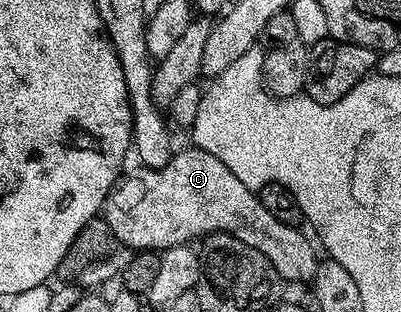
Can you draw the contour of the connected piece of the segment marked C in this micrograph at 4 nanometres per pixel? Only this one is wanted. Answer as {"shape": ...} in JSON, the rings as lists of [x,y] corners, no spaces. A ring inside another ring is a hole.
{"shape":[[[194,146],[187,148],[181,152],[176,151],[163,168],[135,166],[135,169],[128,169],[118,177],[107,196],[103,210],[103,218],[113,230],[116,241],[122,247],[137,252],[158,251],[192,243],[191,240],[202,239],[214,232],[229,233],[230,236],[240,238],[242,242],[264,254],[285,282],[312,281],[319,257],[316,256],[308,238],[300,231],[301,228],[274,218],[260,202],[256,191],[245,186],[215,155]]]}

